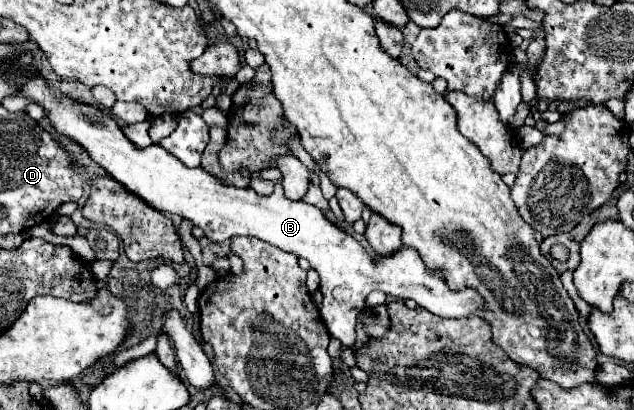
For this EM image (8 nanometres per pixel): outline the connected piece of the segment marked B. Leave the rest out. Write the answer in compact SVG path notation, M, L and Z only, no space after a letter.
M43 76L27 80L27 84L19 88L19 96L39 104L55 132L77 142L93 162L107 170L113 180L119 180L123 188L139 196L143 202L151 204L151 208L167 214L177 214L193 222L193 226L199 226L213 242L225 242L235 236L253 236L279 250L305 258L321 276L321 318L329 334L341 340L341 344L347 348L355 344L357 314L361 312L363 302L371 290L385 290L385 294L391 294L399 300L411 298L431 314L443 318L465 318L483 308L483 298L475 294L475 290L449 290L443 278L435 272L431 274L425 268L421 256L411 248L403 248L393 256L371 260L365 248L353 236L331 224L321 214L321 210L305 202L287 200L283 196L281 184L275 186L275 192L271 196L259 196L251 188L225 186L203 168L183 166L183 162L179 162L157 144L141 150L133 146L133 142L123 134L113 116L101 112L95 106L65 96Z

